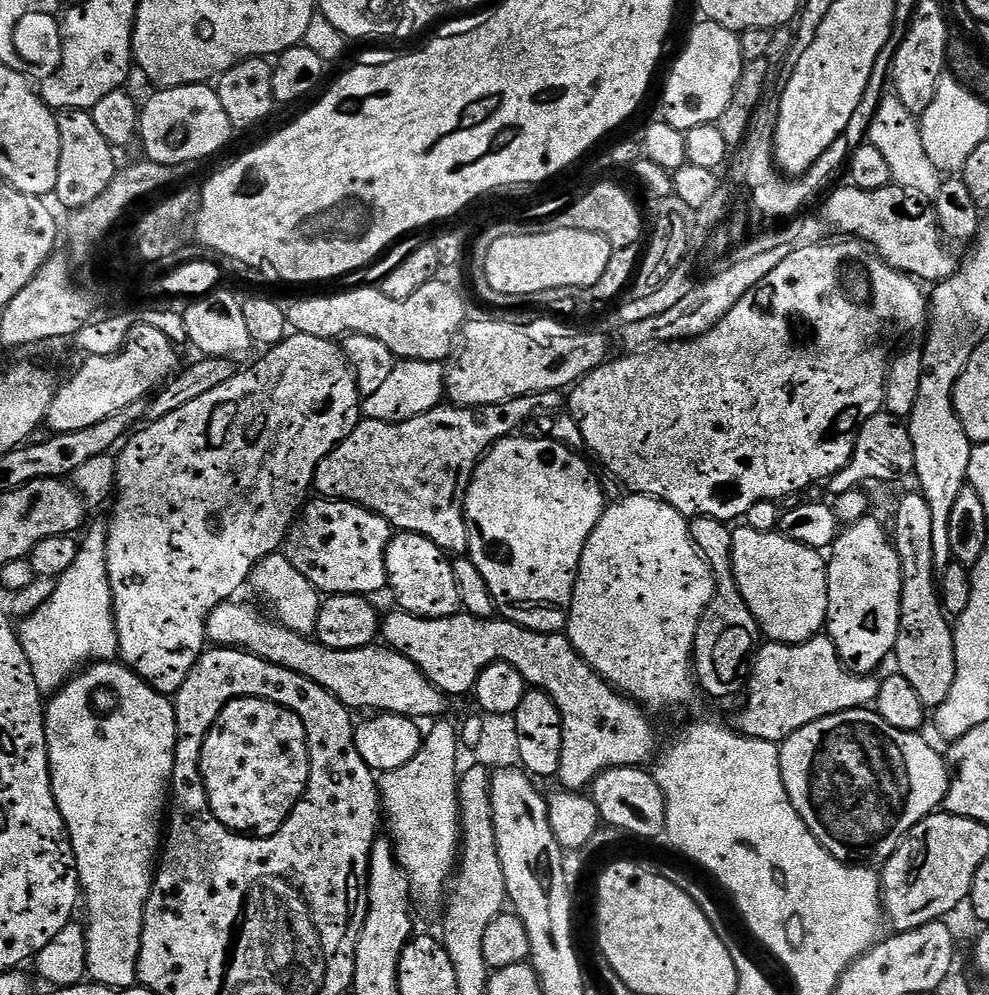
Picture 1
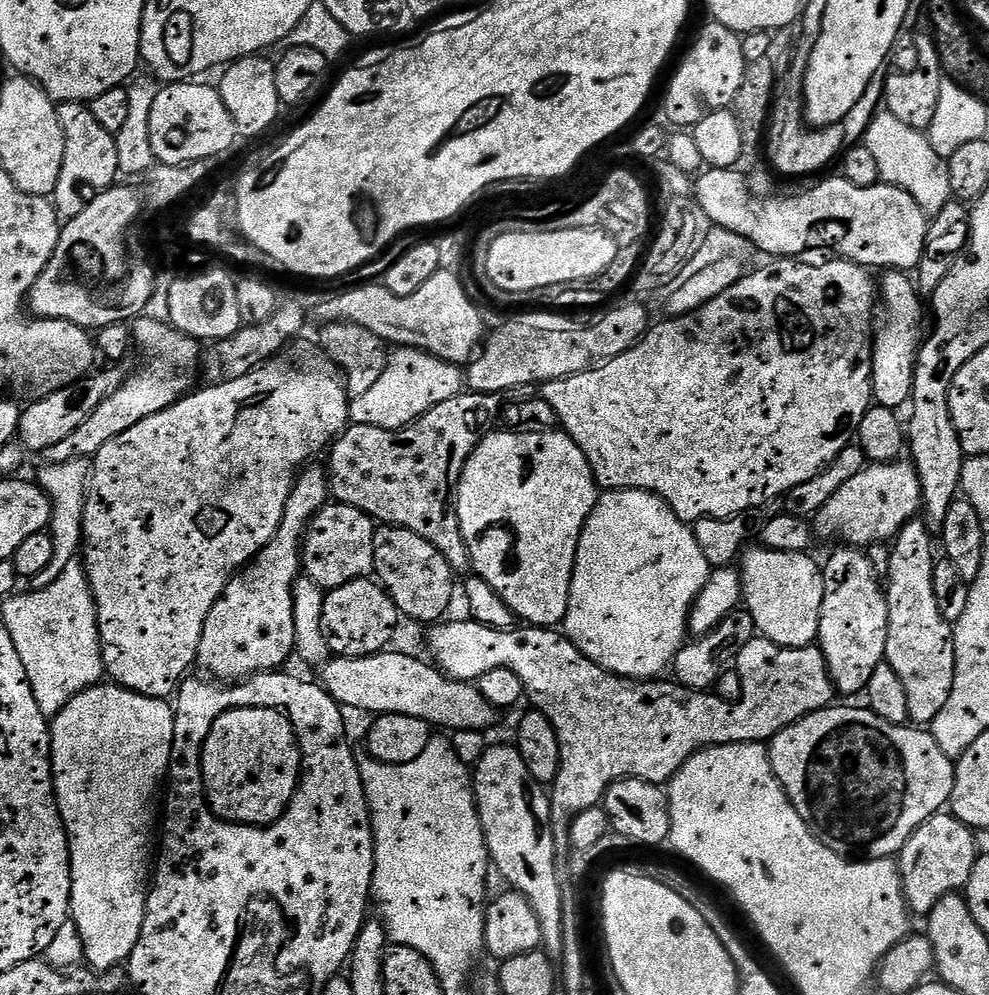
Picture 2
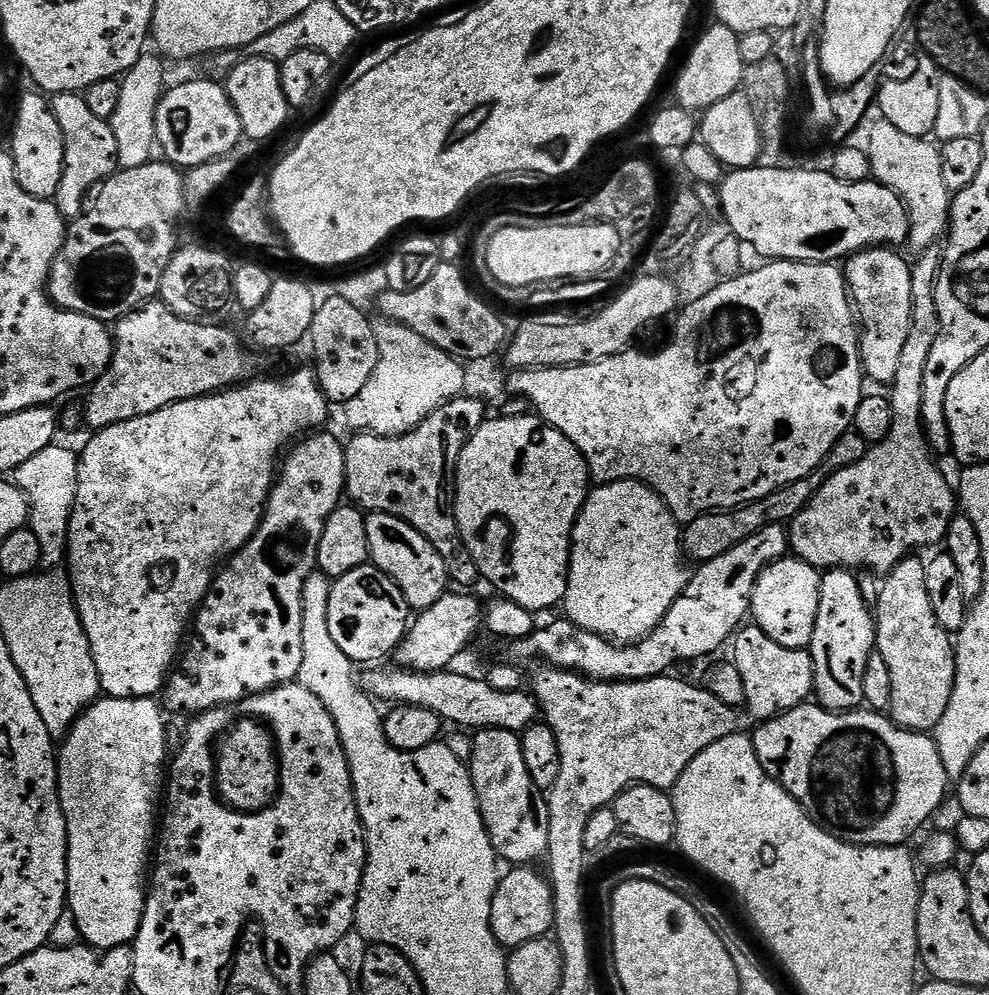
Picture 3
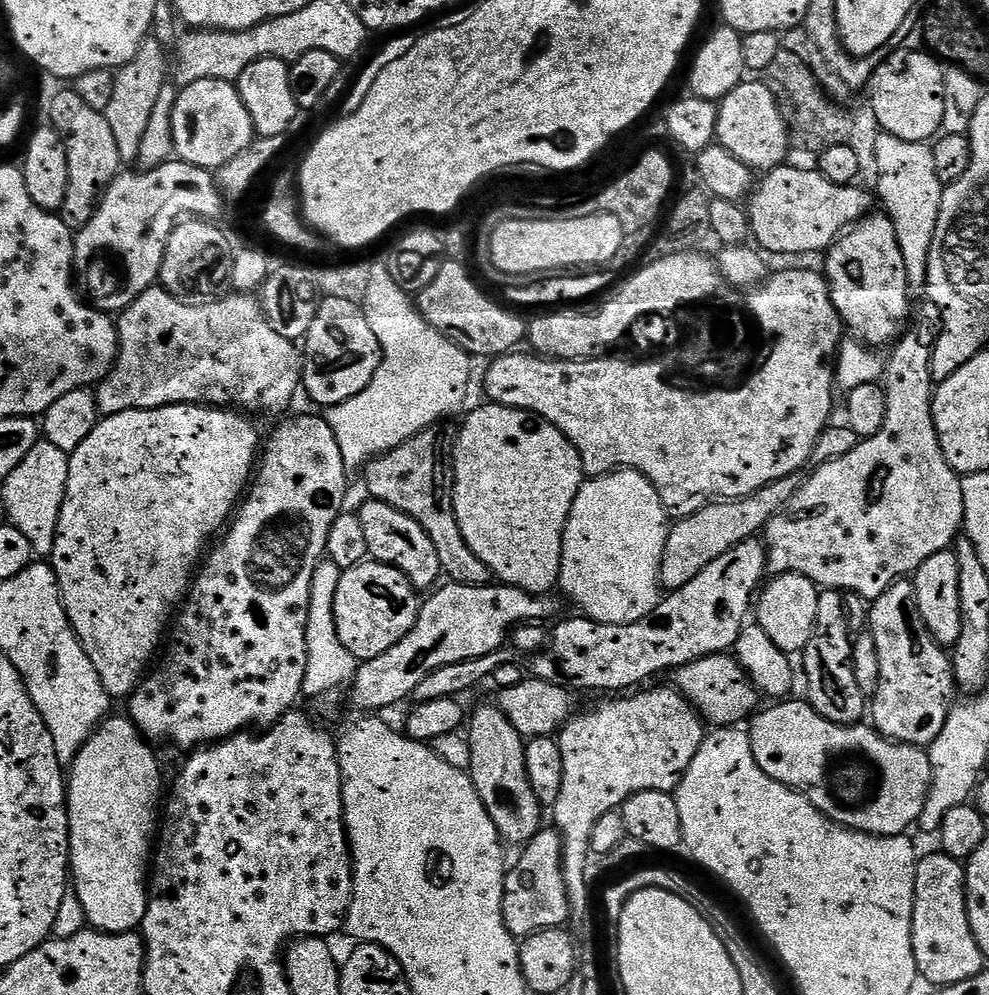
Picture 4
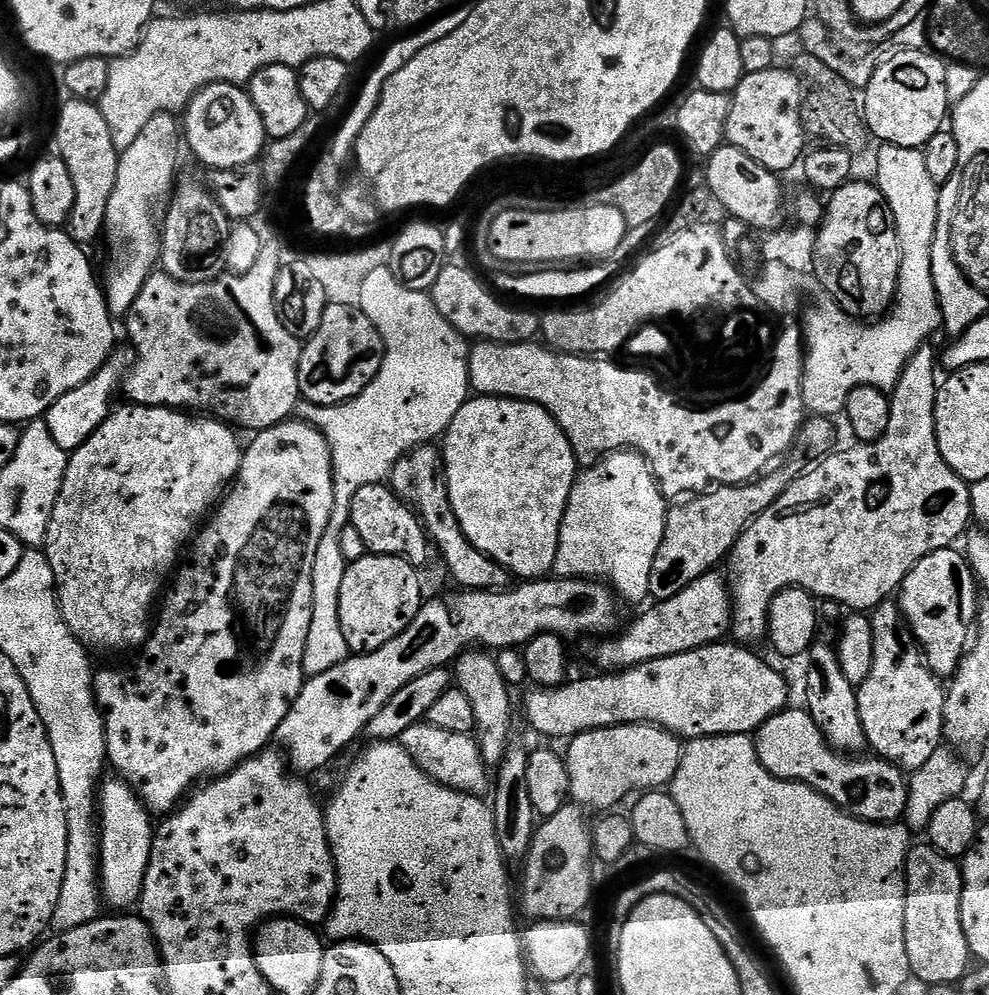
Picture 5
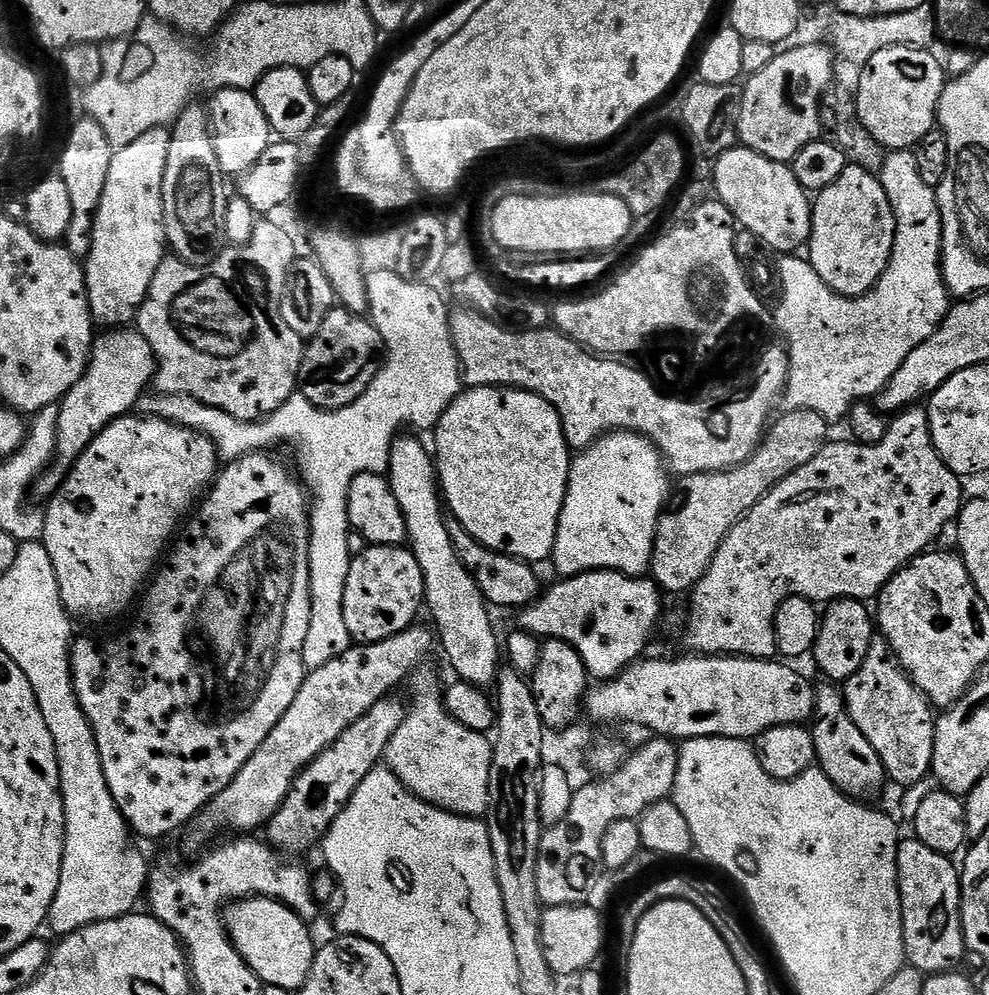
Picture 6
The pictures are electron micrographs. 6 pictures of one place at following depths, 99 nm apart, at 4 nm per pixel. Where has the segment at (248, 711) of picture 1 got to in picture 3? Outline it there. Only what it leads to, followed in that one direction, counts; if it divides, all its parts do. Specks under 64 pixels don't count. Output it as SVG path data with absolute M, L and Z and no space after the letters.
M252 718L241 719L223 737L217 749L217 795L223 802L240 812L256 812L271 804L280 785L279 755L271 731Z

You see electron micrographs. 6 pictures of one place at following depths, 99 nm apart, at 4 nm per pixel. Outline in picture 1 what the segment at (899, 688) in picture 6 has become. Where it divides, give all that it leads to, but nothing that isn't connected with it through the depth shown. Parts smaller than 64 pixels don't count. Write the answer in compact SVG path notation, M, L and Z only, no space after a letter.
M918 490L908 492L900 500L896 508L896 517L890 523L890 535L893 544L898 550L898 558L902 562L902 598L900 599L900 621L898 622L898 642L894 653L894 661L899 675L914 686L918 698L922 698L925 709L935 710L942 702L946 702L946 694L950 694L950 686L956 681L956 651L954 650L954 628L950 617L944 611L940 602L938 587L938 569L934 562L934 533L933 518L930 514L930 505Z

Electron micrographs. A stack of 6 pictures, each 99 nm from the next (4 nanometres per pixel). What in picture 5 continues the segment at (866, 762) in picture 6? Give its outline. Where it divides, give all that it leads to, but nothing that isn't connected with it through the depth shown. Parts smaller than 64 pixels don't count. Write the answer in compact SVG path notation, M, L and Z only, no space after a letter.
M821 642L813 643L810 649L812 665L808 668L808 704L806 710L814 718L818 730L827 738L828 745L841 754L860 754L868 748L868 739L862 730L862 718L858 714L857 685L842 674L840 661L835 651Z

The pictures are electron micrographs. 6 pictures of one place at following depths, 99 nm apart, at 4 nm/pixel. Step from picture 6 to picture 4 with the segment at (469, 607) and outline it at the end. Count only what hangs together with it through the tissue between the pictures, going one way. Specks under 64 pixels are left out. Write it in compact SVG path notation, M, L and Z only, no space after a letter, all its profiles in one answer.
M484 704L473 716L471 713L466 724L466 739L470 746L470 766L466 771L472 777L478 798L482 798L482 806L486 806L501 841L508 846L527 844L541 831L542 805L526 774L525 737L510 726L510 718L502 714L500 707Z

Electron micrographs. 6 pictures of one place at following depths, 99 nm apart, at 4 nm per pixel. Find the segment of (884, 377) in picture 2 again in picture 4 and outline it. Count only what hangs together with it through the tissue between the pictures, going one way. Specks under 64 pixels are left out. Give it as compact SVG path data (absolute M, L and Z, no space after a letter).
M869 214L857 224L851 225L841 235L840 239L827 249L828 261L822 267L823 275L828 282L828 288L832 291L832 301L838 310L840 319L844 321L845 329L852 332L859 343L872 350L884 350L887 346L895 345L905 331L909 323L908 316L908 292L910 293L910 281L906 262L904 261L904 249L898 242L898 234L892 225L892 217L887 214Z

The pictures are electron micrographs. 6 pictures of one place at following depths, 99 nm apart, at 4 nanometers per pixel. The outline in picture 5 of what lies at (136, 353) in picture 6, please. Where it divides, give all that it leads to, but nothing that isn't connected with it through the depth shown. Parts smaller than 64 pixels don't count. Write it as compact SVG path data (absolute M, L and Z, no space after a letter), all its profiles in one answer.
M120 350L113 351L107 362L96 371L94 378L88 379L78 390L63 395L49 412L45 413L44 419L50 434L60 448L69 454L76 451L96 432L98 426L108 419L112 412L112 398L123 385L129 367L130 360L127 360Z

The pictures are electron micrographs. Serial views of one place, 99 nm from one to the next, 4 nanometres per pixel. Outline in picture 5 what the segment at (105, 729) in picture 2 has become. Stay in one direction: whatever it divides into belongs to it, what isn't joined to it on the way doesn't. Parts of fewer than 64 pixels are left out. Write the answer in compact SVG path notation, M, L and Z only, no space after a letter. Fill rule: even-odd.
M119 778L105 779L98 788L100 833L100 887L102 900L112 910L139 905L146 870L152 853L154 820L129 784ZM108 780L108 781L107 781ZM105 783L105 784L104 784ZM152 819L152 820L151 820Z

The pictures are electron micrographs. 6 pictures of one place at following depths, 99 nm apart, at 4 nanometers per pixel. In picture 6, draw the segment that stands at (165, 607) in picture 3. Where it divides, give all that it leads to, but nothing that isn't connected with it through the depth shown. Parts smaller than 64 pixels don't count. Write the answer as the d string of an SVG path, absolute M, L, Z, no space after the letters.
M127 414L120 419L113 420L94 437L75 464L69 467L64 484L47 501L48 510L46 509L43 513L45 530L42 542L50 554L50 562L54 562L54 574L58 574L58 590L64 603L64 609L68 611L69 617L75 618L77 621L80 619L89 620L92 624L104 624L107 620L118 619L132 603L132 607L137 603L146 581L153 575L154 569L157 567L156 559L160 555L160 559L165 555L170 541L177 535L178 525L197 507L198 501L209 491L210 485L218 475L218 453L209 436L203 436L201 432L184 428L181 424L172 424L169 420L161 420L159 416L136 415Z

